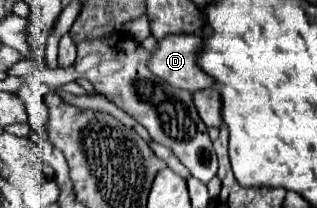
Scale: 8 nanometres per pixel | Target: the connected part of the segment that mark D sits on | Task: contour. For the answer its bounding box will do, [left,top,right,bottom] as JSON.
[148,34,214,92]

